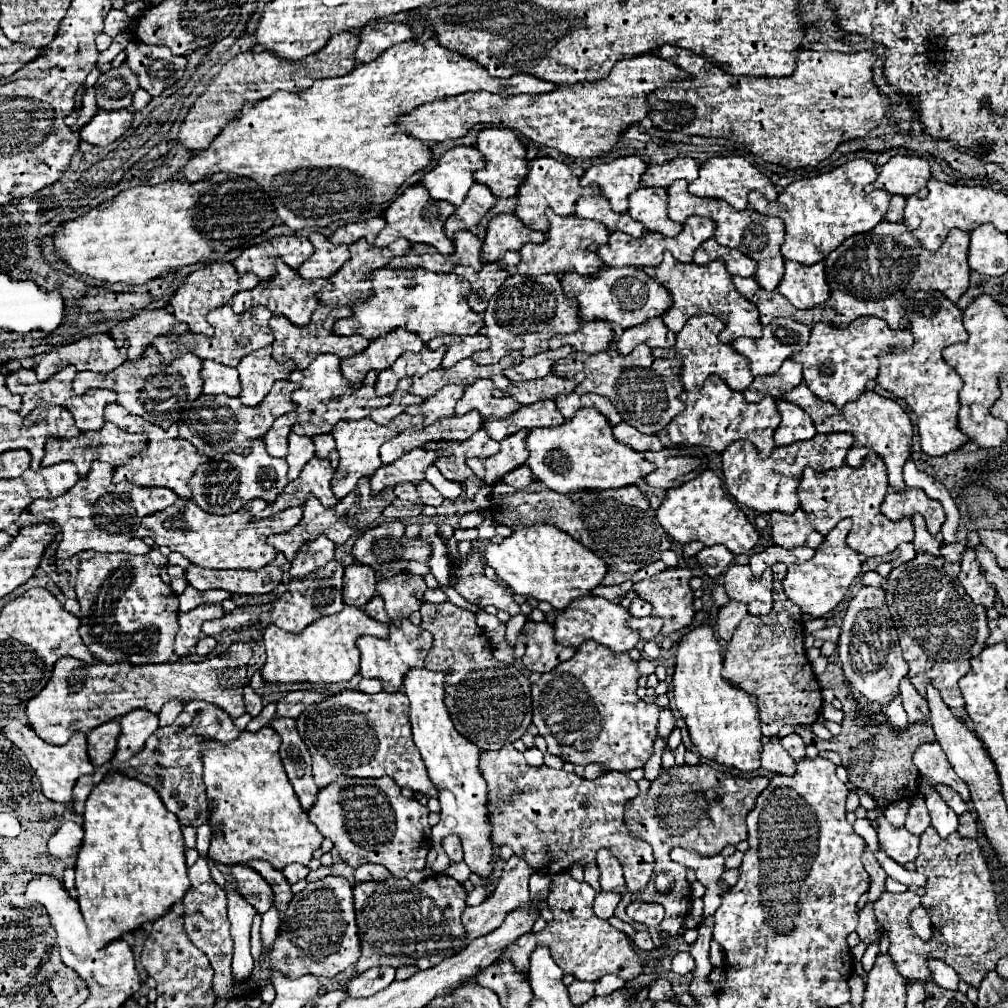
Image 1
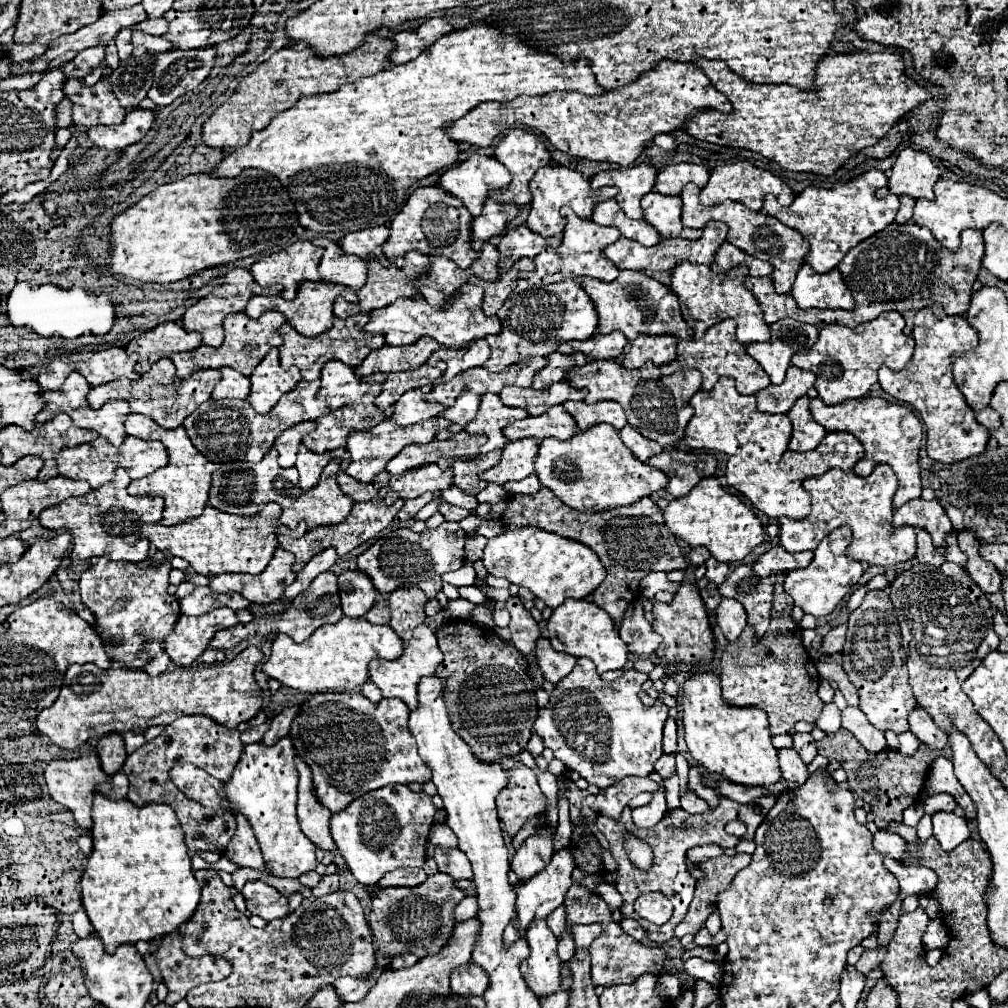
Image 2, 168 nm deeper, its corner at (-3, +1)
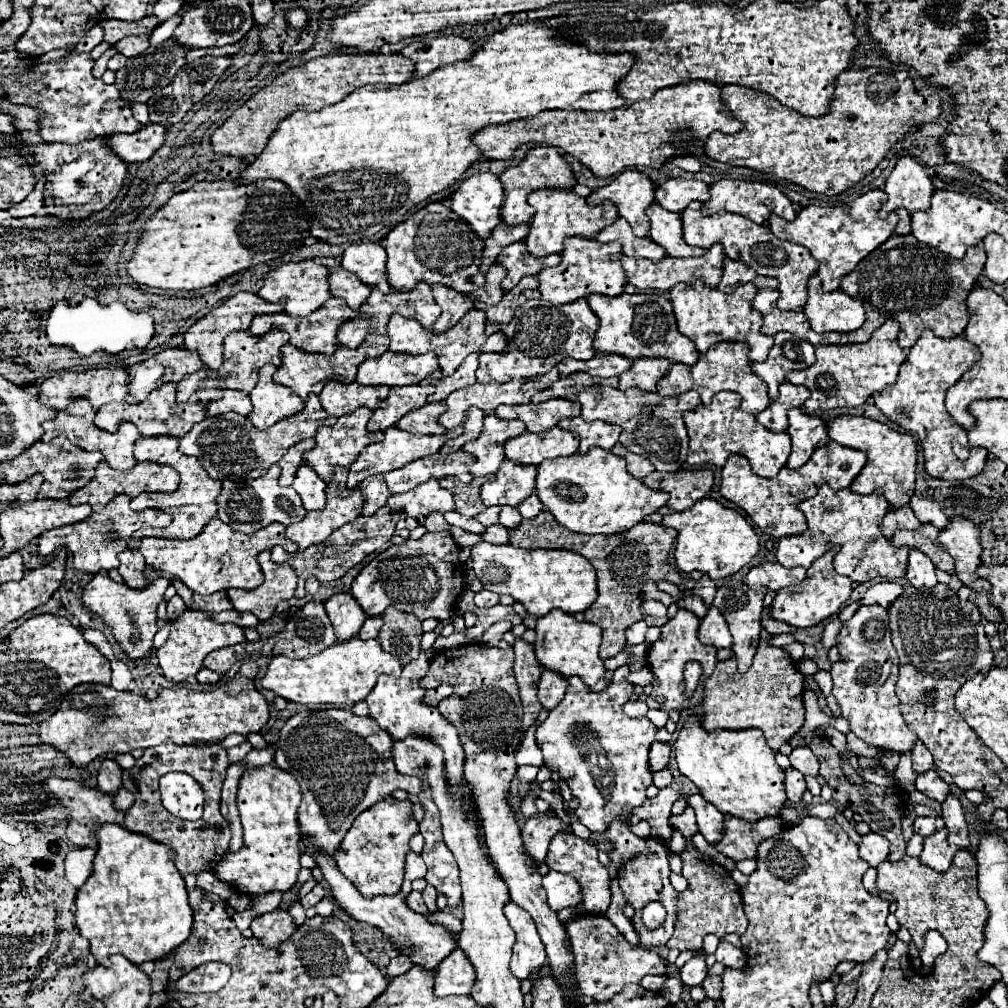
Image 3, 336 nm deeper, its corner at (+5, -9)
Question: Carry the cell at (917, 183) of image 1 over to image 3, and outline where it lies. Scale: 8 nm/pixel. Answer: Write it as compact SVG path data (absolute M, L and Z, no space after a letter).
M902 157L886 179L884 191L888 193L888 203L880 211L882 217L898 207L904 207L908 213L928 211L934 185L920 163L916 163L912 157Z

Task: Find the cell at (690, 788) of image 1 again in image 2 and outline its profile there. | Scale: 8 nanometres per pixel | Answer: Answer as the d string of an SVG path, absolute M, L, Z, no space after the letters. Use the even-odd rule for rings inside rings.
M768 793L768 795L762 795L762 797L758 797L756 801L746 803L746 805L736 803L736 801L732 801L732 799L720 795L718 807L708 809L708 811L704 811L704 813L700 813L700 815L690 815L690 813L686 813L684 809L668 809L666 815L664 815L652 829L640 829L640 827L636 827L636 825L632 823L632 817L630 817L630 811L632 811L630 807L624 809L620 821L608 821L608 817L598 817L596 827L598 827L598 831L600 831L604 837L608 837L610 853L612 853L612 857L614 857L616 863L618 863L616 885L614 885L614 887L618 889L618 893L620 893L622 899L624 899L624 903L622 903L622 907L620 907L622 917L636 919L640 925L648 931L648 939L650 939L650 941L654 941L654 943L658 943L658 945L670 941L670 939L674 937L674 927L684 919L684 915L686 915L686 911L688 911L688 905L690 905L690 901L692 901L694 887L696 887L696 879L692 879L692 875L690 875L688 869L686 869L686 851L688 851L692 845L704 845L704 843L718 843L718 845L726 845L726 847L736 847L742 839L752 839L752 837L754 837L754 831L756 831L758 825L762 823L762 817L766 817L766 809L770 809L770 805L774 805L774 801L776 801L776 797L770 795L770 793ZM732 819L746 821L748 831L746 831L744 837L734 837L734 835L728 835L728 833L724 831L726 823L732 821ZM626 829L628 829L630 833L634 833L636 837L648 837L648 845L652 845L652 849L654 849L654 863L652 863L652 869L650 869L648 873L634 869L634 865L630 863L630 859L624 857L624 853L622 853L622 851L624 851L624 849L622 849L622 833L624 833ZM646 891L664 893L664 895L672 901L672 905L674 905L674 915L670 917L668 923L664 923L660 926L654 925L654 923L650 923L650 921L639 917L636 911L632 909L632 903L634 903L642 893L646 893Z

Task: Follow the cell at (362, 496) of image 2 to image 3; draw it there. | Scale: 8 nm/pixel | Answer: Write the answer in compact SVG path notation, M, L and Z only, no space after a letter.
M382 475L368 477L366 481L360 483L360 487L362 487L362 493L366 495L366 503L364 503L362 515L374 515L380 507L386 505L388 497L392 495L390 489L386 487L386 481L384 481Z

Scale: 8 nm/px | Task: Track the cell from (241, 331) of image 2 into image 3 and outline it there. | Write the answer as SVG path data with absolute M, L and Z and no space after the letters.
M274 329L274 331L270 331L264 337L252 337L246 331L230 333L224 339L224 365L218 369L218 373L212 371L212 369L202 369L202 371L198 371L194 375L186 375L186 379L182 379L182 383L178 383L178 397L176 397L176 401L178 403L186 403L194 391L206 389L206 387L240 389L240 391L250 393L256 387L256 383L258 383L260 367L264 367L266 363L272 363L276 367L282 365L280 347L286 345L286 343L288 343L288 333L280 331L280 329Z

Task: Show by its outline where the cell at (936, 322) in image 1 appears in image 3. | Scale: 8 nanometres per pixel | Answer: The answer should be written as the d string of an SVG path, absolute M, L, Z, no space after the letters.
M924 331L922 337L916 341L916 345L910 349L906 361L900 367L898 381L894 385L886 385L882 391L874 393L876 407L896 425L912 433L920 439L924 459L926 459L926 473L938 479L956 481L956 479L970 479L976 477L986 463L988 451L984 447L970 449L970 457L966 461L960 461L966 457L966 447L954 441L960 441L962 445L968 445L968 439L962 439L962 427L954 423L950 413L944 407L946 391L980 359L980 349L966 341L962 335L954 339L940 339L932 331Z

